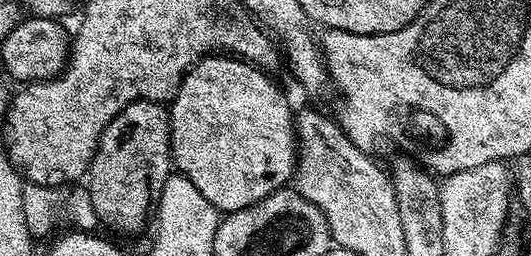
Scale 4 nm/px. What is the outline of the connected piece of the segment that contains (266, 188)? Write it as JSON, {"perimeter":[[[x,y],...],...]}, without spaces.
{"perimeter":[[[210,55],[202,57],[184,77],[181,78],[181,86],[177,89],[177,94],[173,96],[171,104],[168,106],[169,111],[169,152],[171,154],[172,164],[176,172],[181,173],[195,187],[199,187],[203,199],[211,203],[222,214],[234,213],[248,205],[259,203],[267,195],[276,193],[278,189],[284,189],[294,180],[295,170],[297,168],[297,134],[295,132],[295,109],[289,106],[287,98],[281,94],[281,89],[272,81],[270,74],[266,70],[258,69],[256,65],[249,61],[242,61],[240,57],[232,55]]]}

